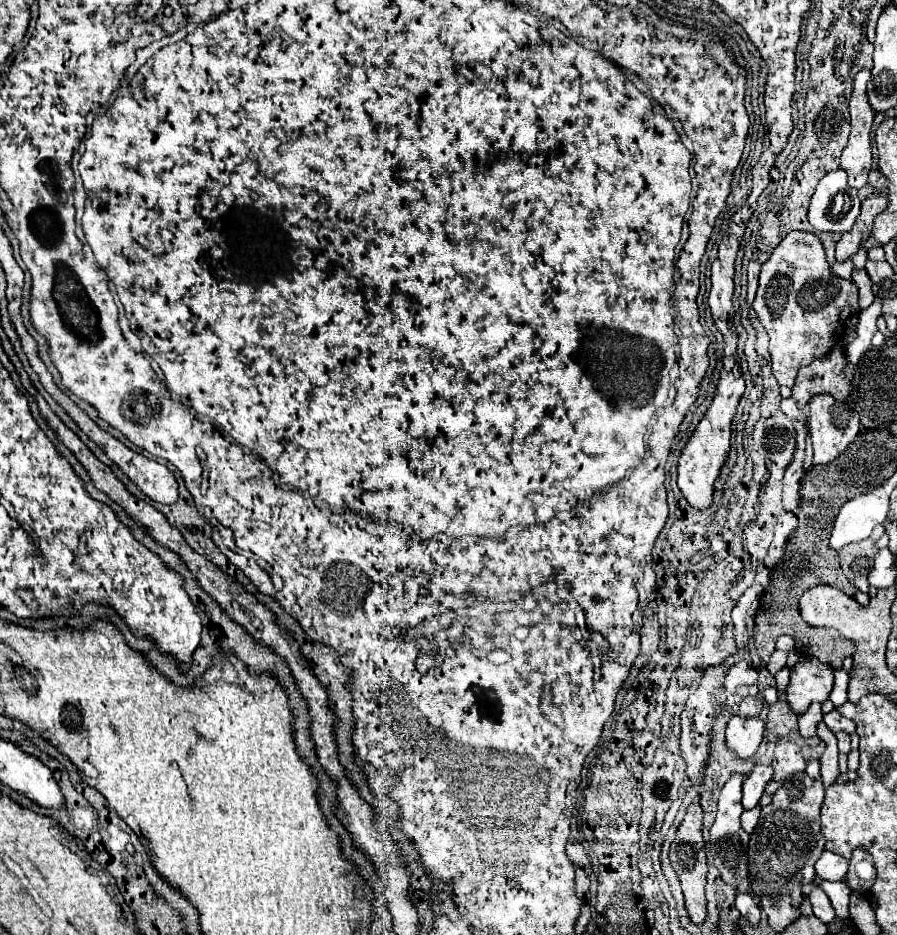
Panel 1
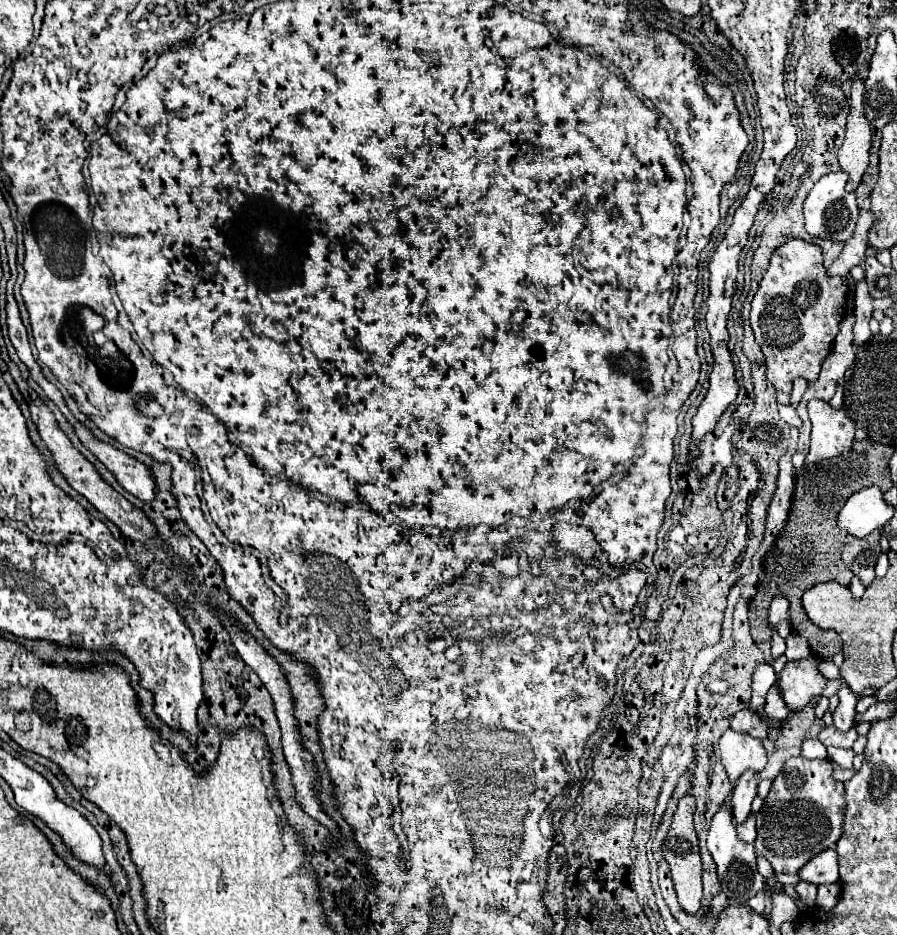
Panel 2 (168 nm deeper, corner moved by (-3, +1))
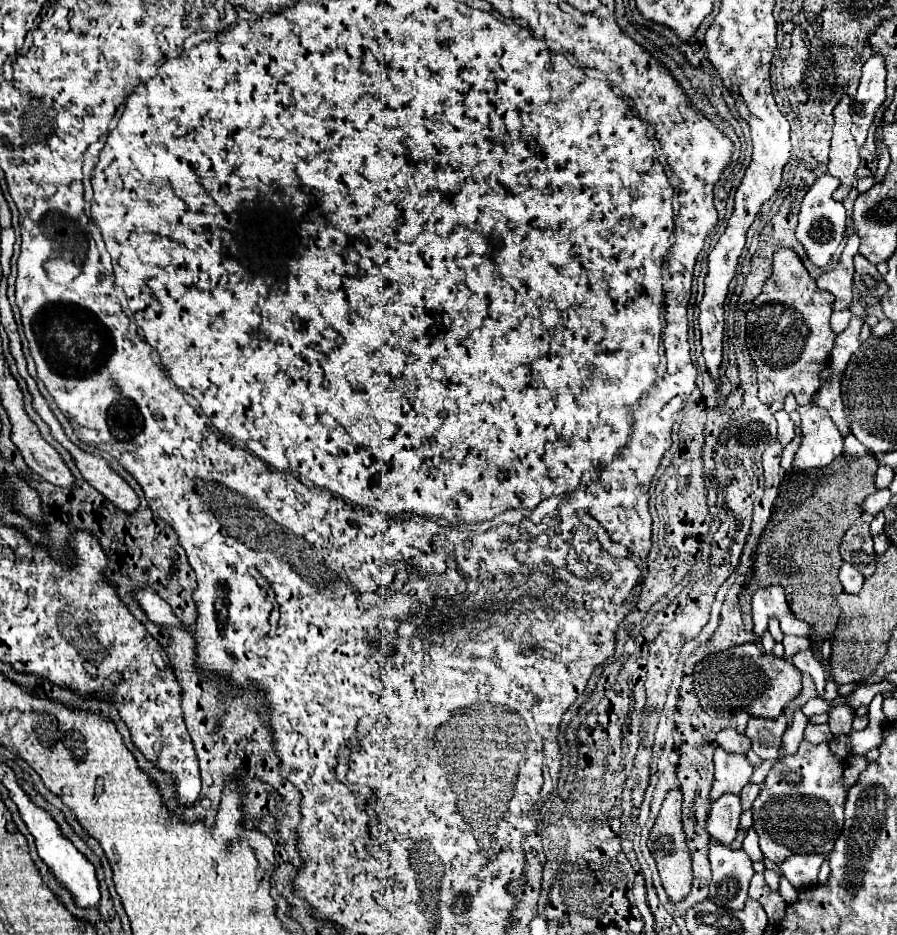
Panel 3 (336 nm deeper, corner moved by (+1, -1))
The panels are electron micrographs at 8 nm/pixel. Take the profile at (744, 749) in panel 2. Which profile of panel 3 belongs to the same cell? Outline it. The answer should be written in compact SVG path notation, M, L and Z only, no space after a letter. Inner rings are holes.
M714 748L714 784L712 784L712 800L720 798L726 792L740 794L740 790L750 782L752 778L752 764L746 758L746 754L734 754L726 752L724 748Z

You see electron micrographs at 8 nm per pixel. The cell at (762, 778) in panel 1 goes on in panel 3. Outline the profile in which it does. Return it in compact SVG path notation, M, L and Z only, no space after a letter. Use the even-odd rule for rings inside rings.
M724 794L722 798L712 802L712 808L708 812L708 834L722 844L730 844L740 826L740 796L738 794Z

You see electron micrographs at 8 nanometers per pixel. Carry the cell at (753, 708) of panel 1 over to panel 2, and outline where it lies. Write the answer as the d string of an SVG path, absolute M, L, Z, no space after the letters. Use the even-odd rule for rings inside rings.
M740 710L738 714L734 714L730 718L730 728L736 732L744 732L750 734L752 738L766 738L766 726L760 718L760 714L750 714L748 710Z

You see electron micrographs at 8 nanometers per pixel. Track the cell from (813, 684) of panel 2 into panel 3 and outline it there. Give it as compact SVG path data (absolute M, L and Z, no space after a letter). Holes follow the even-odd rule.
M744 644L704 658L694 670L694 690L704 708L714 708L716 712L746 710L754 716L778 718L782 710L800 694L802 674L788 660L772 654L766 656L754 644Z

